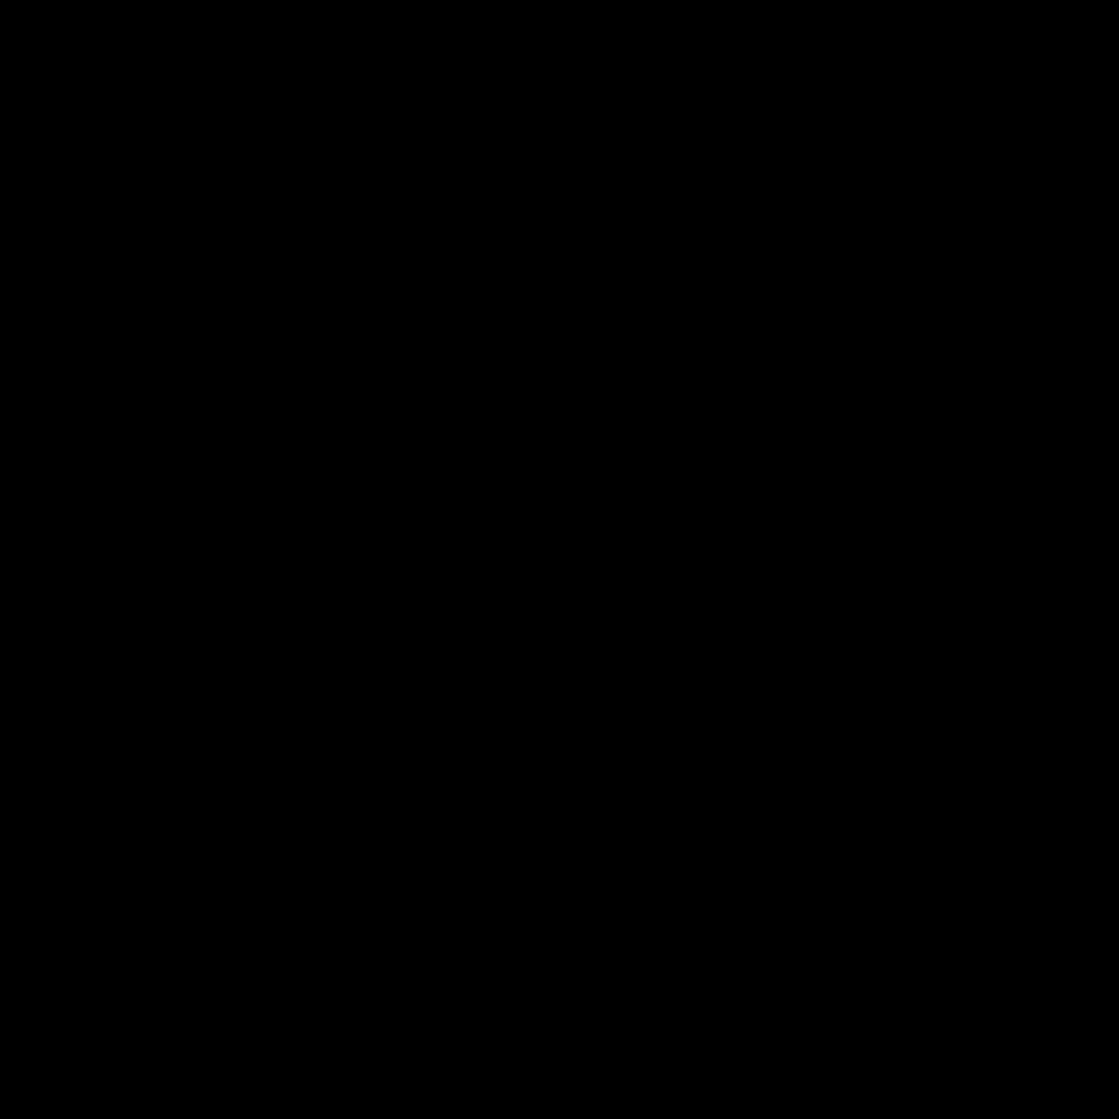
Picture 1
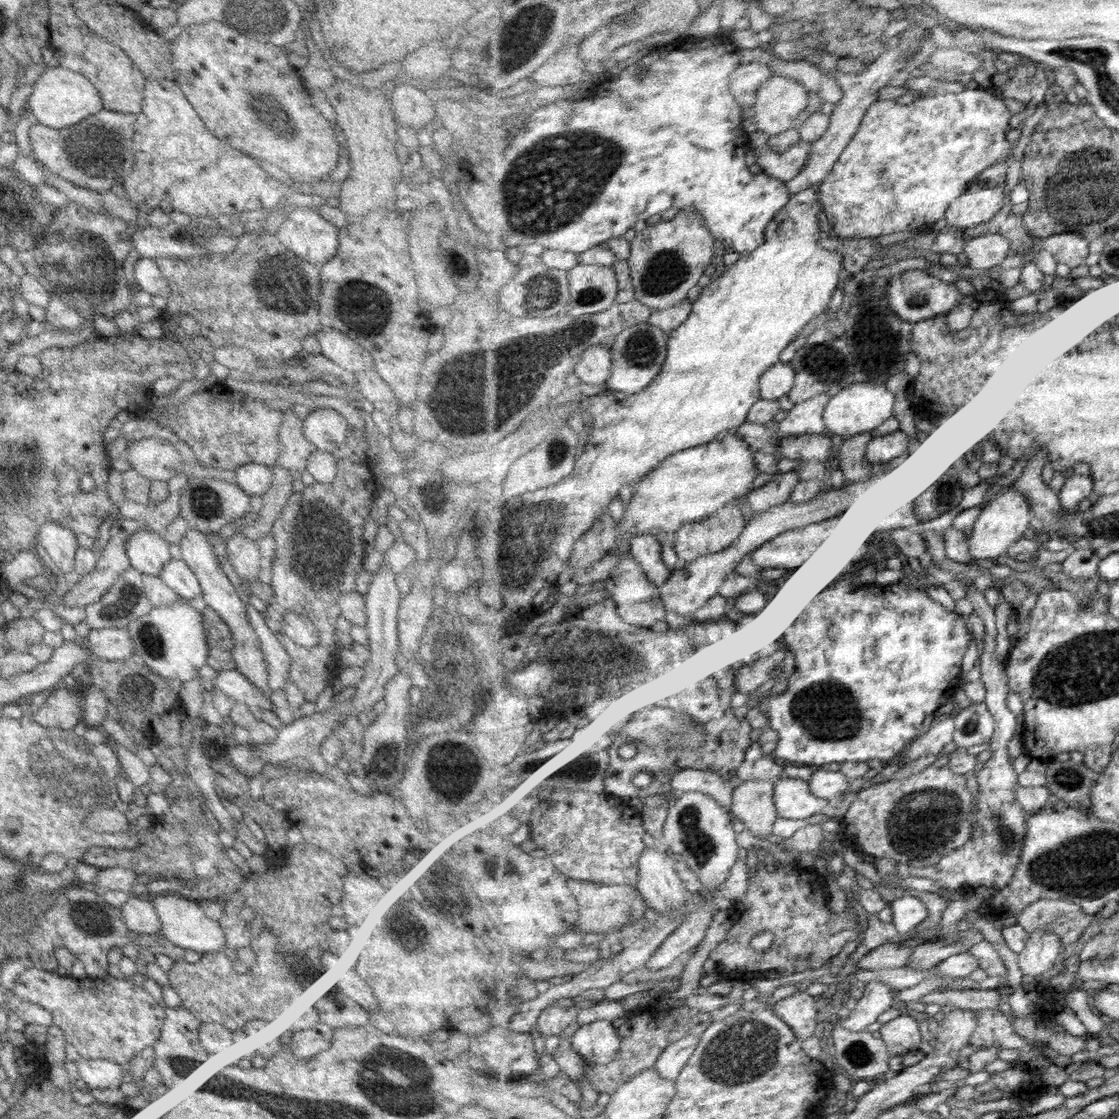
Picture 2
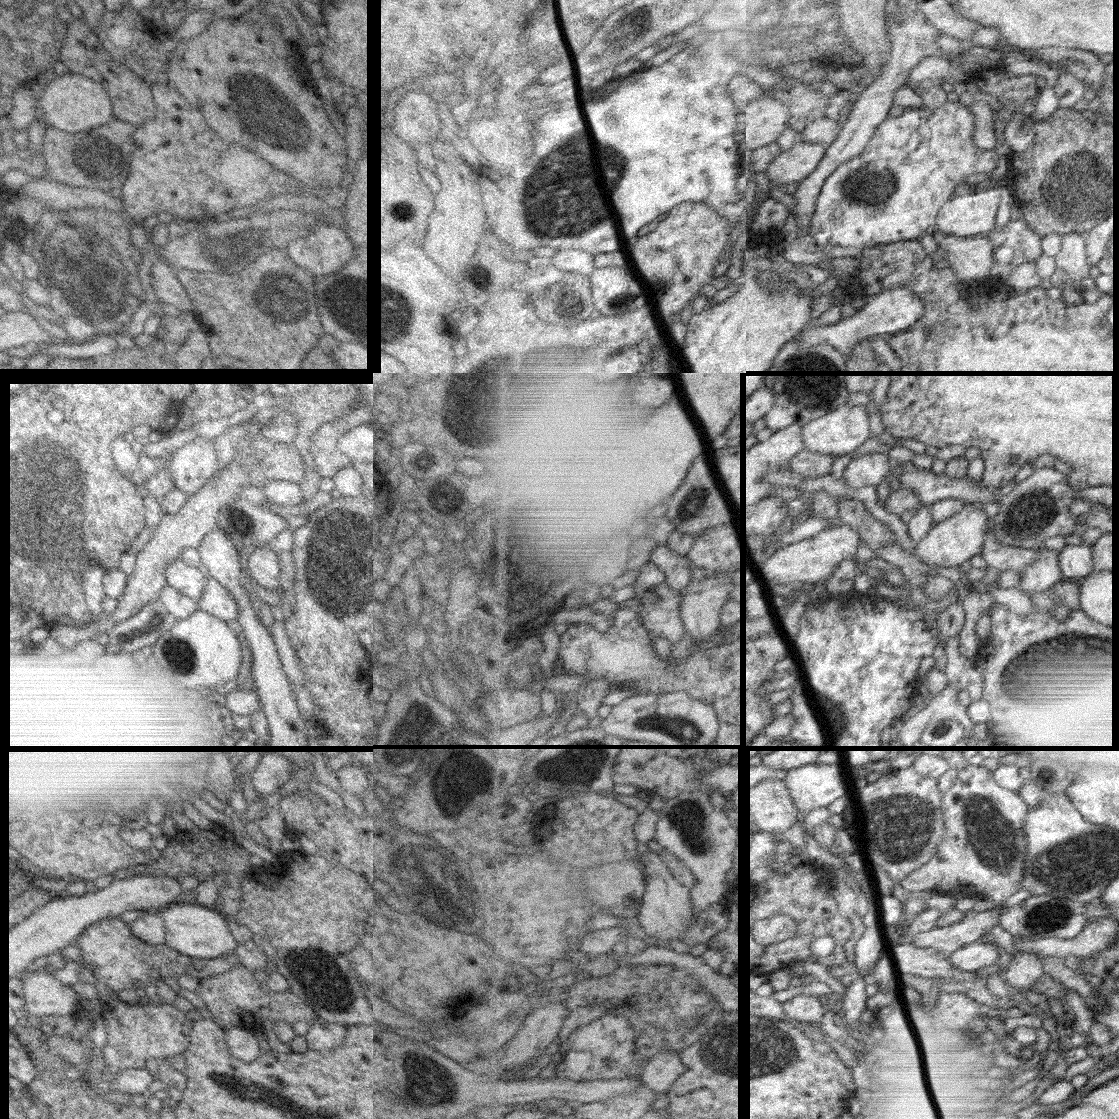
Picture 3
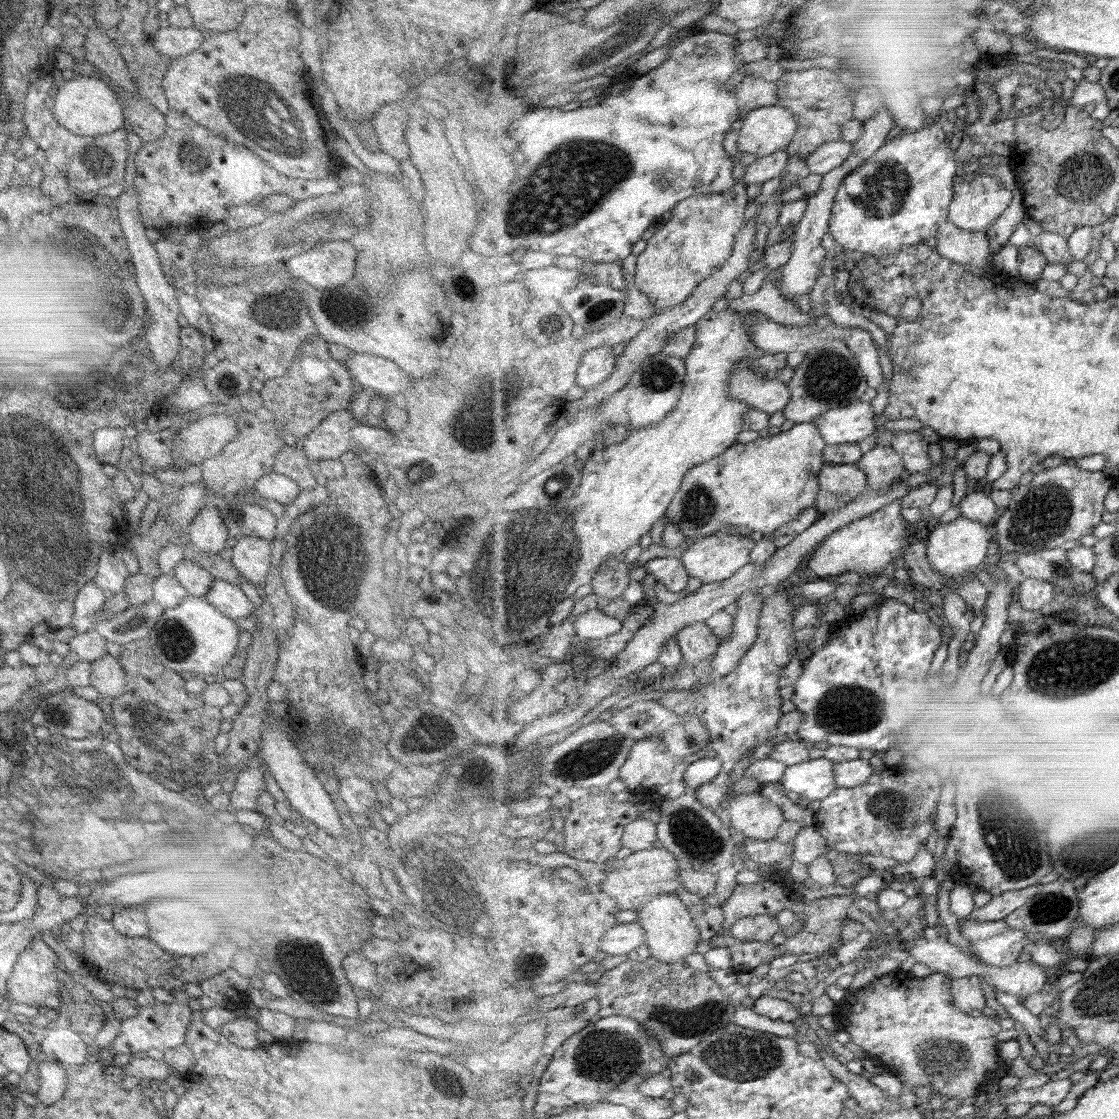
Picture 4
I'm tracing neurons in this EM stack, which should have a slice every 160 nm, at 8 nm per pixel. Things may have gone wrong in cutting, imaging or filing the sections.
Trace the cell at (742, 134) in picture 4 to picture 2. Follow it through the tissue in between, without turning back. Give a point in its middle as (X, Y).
(780, 101)

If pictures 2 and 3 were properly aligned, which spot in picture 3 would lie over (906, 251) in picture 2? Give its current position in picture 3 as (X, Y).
(899, 260)

